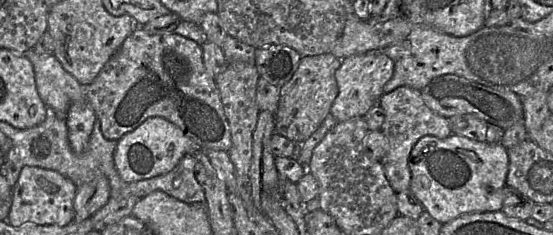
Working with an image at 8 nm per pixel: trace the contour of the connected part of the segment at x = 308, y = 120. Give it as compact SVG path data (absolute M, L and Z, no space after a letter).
M330 52L302 57L298 69L288 83L280 88L280 100L275 113L274 133L288 138L295 144L302 144L320 127L329 115L338 94L335 73L342 60Z

